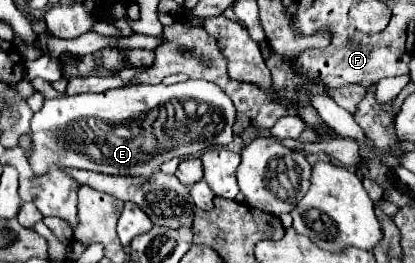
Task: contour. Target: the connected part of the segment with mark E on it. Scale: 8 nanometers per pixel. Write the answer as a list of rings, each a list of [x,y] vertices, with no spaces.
[[[185,81],[175,85],[125,85],[103,93],[87,93],[59,99],[45,99],[43,107],[31,117],[33,151],[29,155],[31,169],[41,175],[55,167],[77,167],[107,175],[151,177],[159,167],[173,159],[187,159],[215,145],[229,145],[233,139],[235,105],[233,101],[209,81]]]

